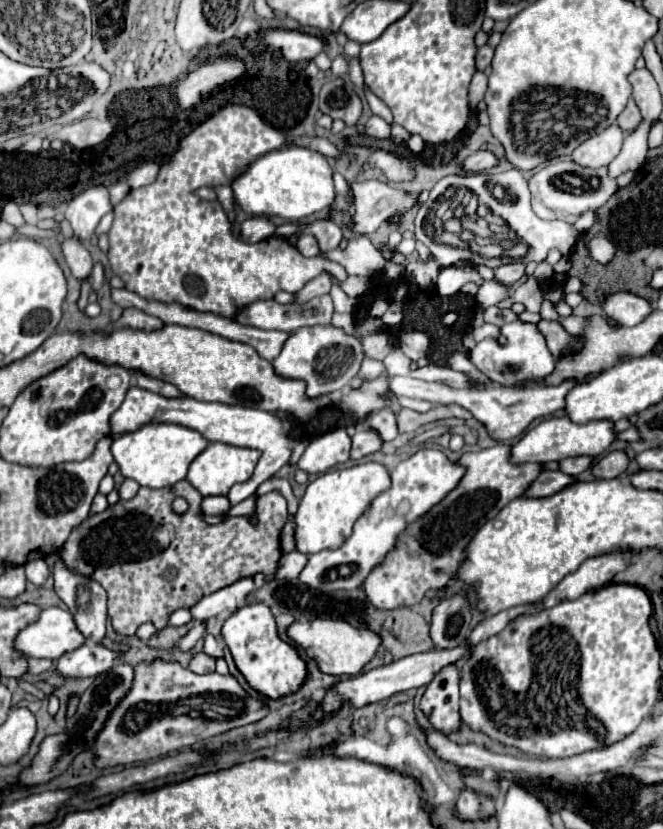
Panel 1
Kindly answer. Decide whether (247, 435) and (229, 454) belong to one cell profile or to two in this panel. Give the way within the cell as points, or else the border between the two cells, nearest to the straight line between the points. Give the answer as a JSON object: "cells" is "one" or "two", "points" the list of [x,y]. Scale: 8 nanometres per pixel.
{"cells":"two","points":[[210,442],[228,443],[229,445],[261,451],[260,462],[258,462],[254,477],[251,477],[249,481],[244,483],[233,485],[227,494]]}

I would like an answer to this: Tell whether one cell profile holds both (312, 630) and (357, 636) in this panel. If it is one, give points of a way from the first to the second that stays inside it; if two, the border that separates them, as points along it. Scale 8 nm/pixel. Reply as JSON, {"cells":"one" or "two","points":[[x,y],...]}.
{"cells":"one","points":[[334,637]]}

